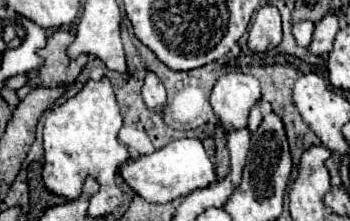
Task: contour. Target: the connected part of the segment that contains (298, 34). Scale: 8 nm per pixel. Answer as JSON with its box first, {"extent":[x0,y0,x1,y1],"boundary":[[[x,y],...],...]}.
{"extent":[293,21,313,47],"boundary":[[[301,21],[293,25],[293,37],[299,47],[309,47],[313,35],[313,23],[311,21]]]}

